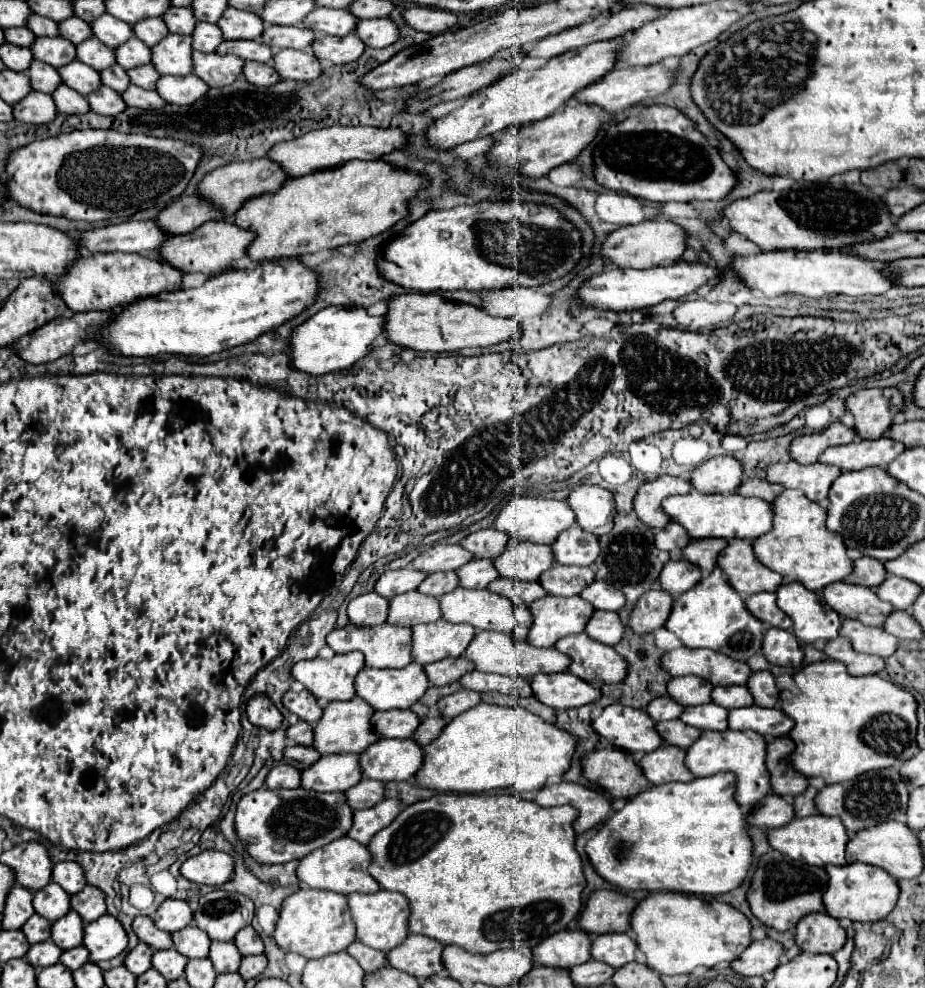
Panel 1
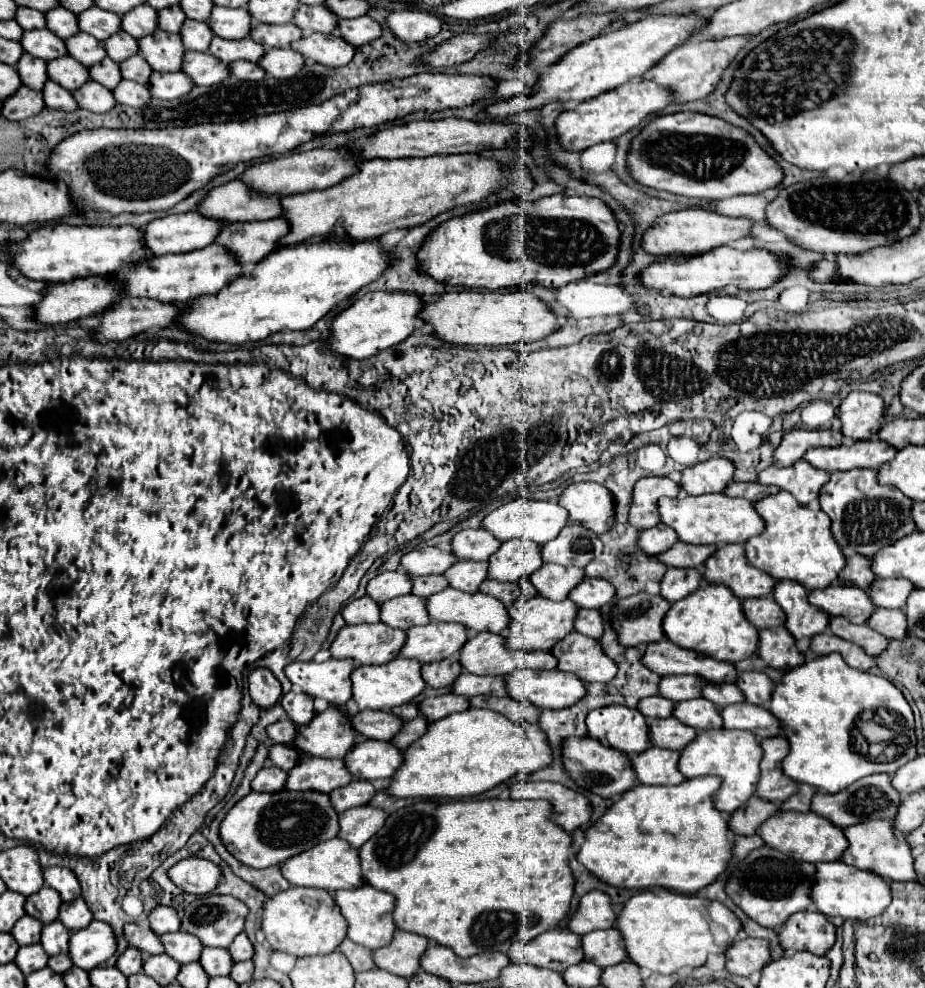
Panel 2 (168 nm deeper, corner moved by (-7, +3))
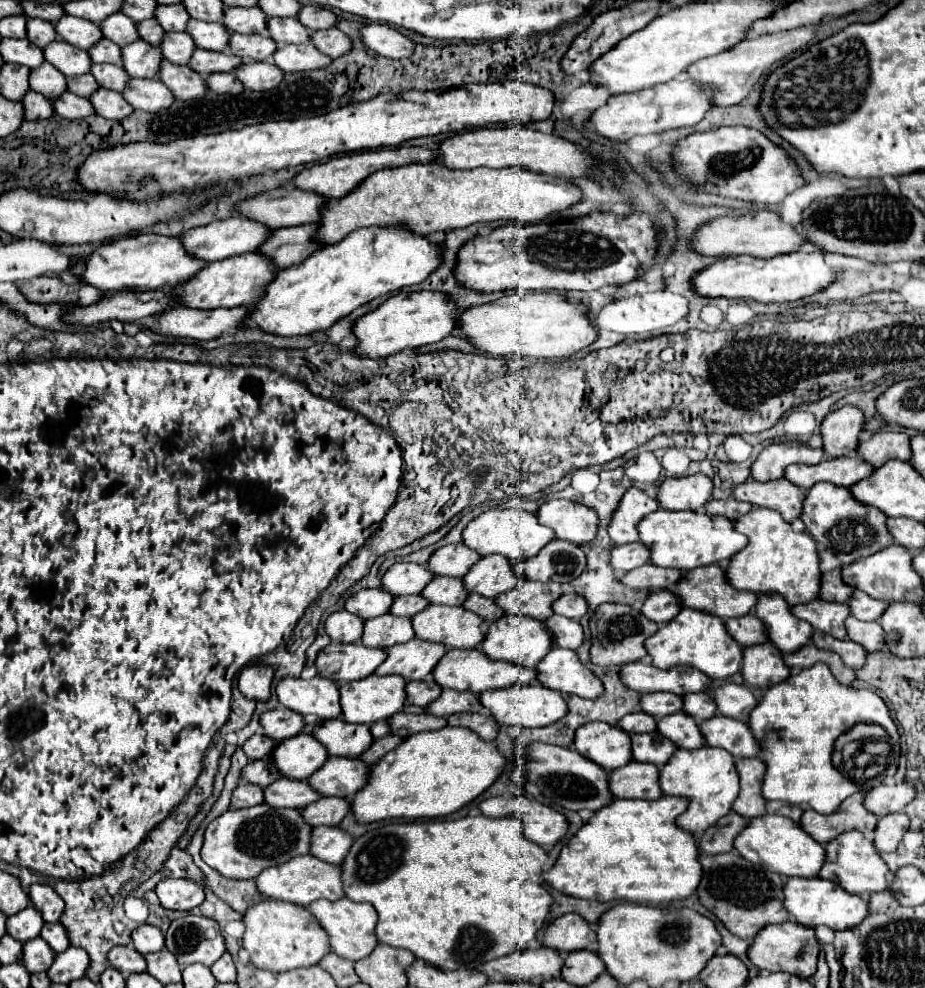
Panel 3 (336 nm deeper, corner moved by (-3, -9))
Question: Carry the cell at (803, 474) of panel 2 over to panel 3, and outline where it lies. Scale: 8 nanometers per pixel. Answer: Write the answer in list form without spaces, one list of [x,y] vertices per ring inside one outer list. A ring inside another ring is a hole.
[[[746,479],[746,485],[738,485],[732,491],[736,501],[746,501],[754,507],[774,509],[782,515],[784,521],[792,521],[798,517],[802,507],[802,493],[796,485],[790,485],[786,479],[774,479],[766,483],[758,483],[754,479]]]

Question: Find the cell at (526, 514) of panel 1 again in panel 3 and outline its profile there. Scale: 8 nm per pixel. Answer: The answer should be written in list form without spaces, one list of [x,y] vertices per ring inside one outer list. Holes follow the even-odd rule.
[[[488,509],[476,519],[472,519],[462,531],[464,545],[474,549],[480,557],[496,553],[510,559],[512,563],[534,557],[542,549],[542,545],[546,545],[552,539],[554,533],[550,533],[550,529],[540,525],[532,513],[518,511],[518,509]]]

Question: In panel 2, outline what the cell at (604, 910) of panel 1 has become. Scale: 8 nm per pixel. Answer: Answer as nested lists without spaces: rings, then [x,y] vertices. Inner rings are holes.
[[[594,889],[580,899],[580,905],[568,923],[568,929],[582,937],[590,931],[614,927],[616,919],[618,915],[612,909],[610,895],[600,889]]]

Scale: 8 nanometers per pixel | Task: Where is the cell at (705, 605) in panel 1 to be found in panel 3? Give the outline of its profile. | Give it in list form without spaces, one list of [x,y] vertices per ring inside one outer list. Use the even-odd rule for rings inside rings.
[[[682,609],[670,623],[662,625],[652,637],[648,637],[644,647],[652,659],[650,663],[658,669],[694,667],[710,679],[726,679],[738,673],[742,663],[742,649],[726,633],[724,623],[718,621],[718,617],[710,617],[694,609]]]

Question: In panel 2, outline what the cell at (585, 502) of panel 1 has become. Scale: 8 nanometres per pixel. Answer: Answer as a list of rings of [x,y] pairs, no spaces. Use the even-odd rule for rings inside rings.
[[[572,483],[564,489],[558,503],[568,509],[572,523],[598,535],[606,533],[614,525],[612,493],[598,483]]]

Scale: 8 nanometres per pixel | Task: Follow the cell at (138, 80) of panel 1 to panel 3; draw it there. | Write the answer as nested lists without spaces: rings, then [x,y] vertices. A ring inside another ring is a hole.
[[[94,63],[90,67],[90,73],[94,75],[100,87],[112,89],[112,91],[122,91],[122,85],[126,85],[126,81],[130,79],[126,77],[126,71],[122,69],[122,65],[110,65],[110,63],[100,63],[100,65]]]

